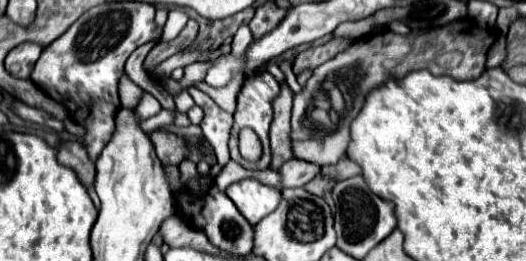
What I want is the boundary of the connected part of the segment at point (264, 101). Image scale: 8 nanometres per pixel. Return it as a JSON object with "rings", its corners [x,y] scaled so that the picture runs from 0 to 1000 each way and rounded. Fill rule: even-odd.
{"rings":[[[496,272],[496,280],[481,280],[477,295],[466,303],[462,333],[451,356],[451,425],[447,425],[447,471],[443,471],[443,502],[439,502],[439,533],[435,533],[435,579],[439,579],[439,609],[451,617],[458,640],[466,648],[504,648],[515,625],[515,586],[511,586],[511,479],[515,479],[515,387],[530,360],[530,314],[511,272]],[[462,487],[477,487],[496,556],[500,556],[500,594],[492,617],[470,617],[454,594],[454,494]]]}

